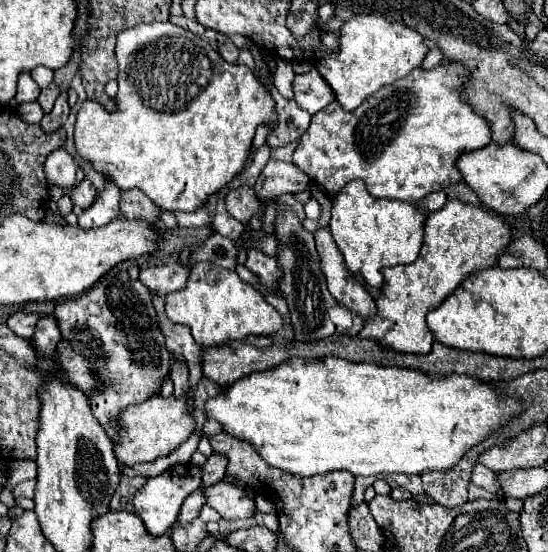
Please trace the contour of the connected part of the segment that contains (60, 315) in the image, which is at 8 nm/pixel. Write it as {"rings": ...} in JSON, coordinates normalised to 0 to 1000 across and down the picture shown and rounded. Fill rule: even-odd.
{"rings":[[[212,493],[179,507],[150,536],[106,551],[99,572],[113,612],[131,623],[135,638],[164,652],[164,667],[182,681],[182,710],[164,721],[168,750],[193,786],[212,797],[219,786],[208,764],[212,754],[230,736],[255,732],[288,714],[292,688],[314,659],[314,641],[303,634],[299,609],[288,594],[277,536],[255,507],[237,507],[234,493]]]}

